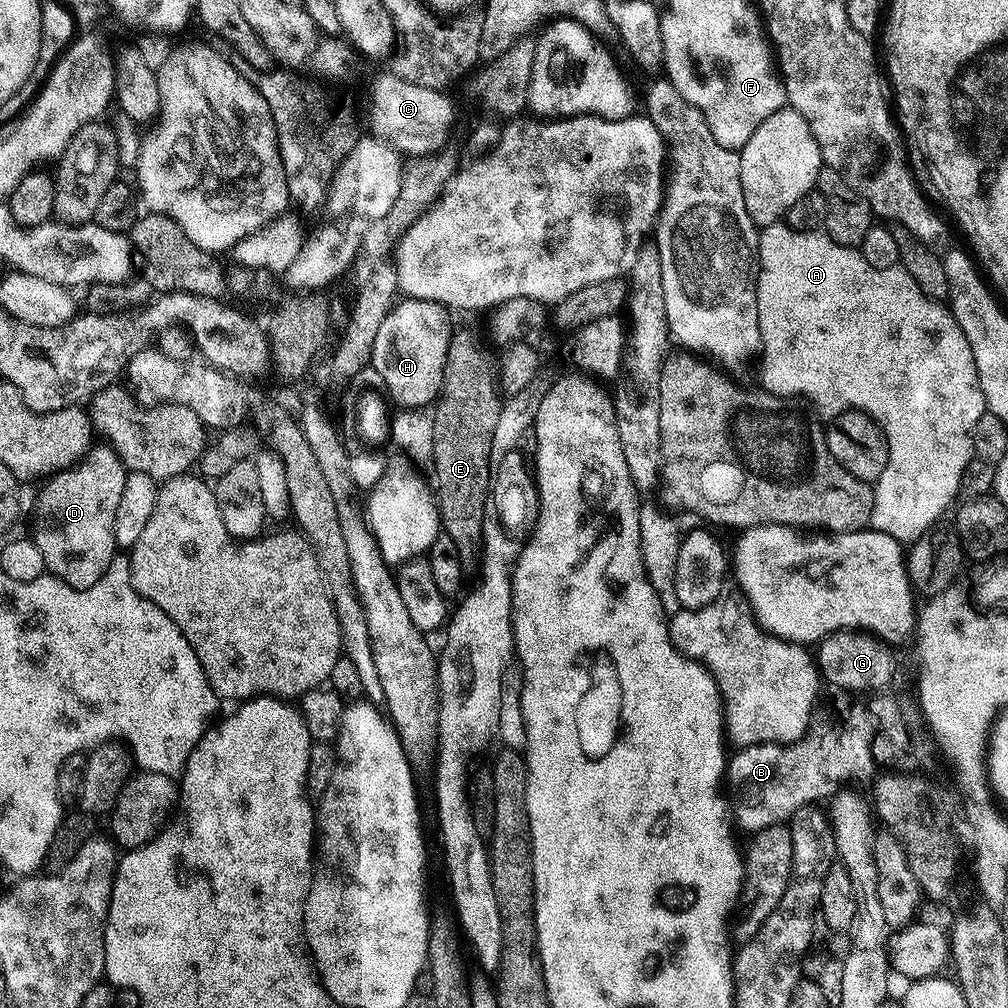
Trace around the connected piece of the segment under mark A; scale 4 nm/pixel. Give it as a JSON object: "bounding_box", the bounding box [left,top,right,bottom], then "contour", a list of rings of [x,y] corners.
{"bounding_box":[756,222,986,546],"contour":[[[777,222],[774,224],[763,225],[758,232],[760,238],[760,254],[758,257],[758,271],[756,273],[756,293],[758,294],[758,326],[760,327],[760,352],[762,355],[760,360],[760,380],[765,389],[774,393],[774,395],[781,398],[792,398],[788,396],[805,396],[808,400],[813,400],[822,411],[825,412],[828,418],[837,416],[839,412],[845,412],[850,408],[858,408],[861,411],[865,411],[869,416],[872,416],[878,423],[880,428],[884,431],[884,436],[888,440],[888,461],[886,462],[886,470],[882,470],[882,474],[878,479],[874,481],[874,491],[876,497],[874,498],[874,510],[872,511],[871,527],[877,532],[882,534],[890,534],[890,538],[899,540],[901,545],[911,546],[911,544],[917,540],[923,532],[927,532],[929,528],[933,527],[937,523],[936,520],[948,507],[953,507],[952,499],[956,496],[956,491],[960,488],[960,479],[964,476],[964,471],[968,468],[968,463],[974,460],[974,449],[972,447],[972,430],[976,425],[978,418],[986,410],[984,402],[984,395],[980,389],[980,383],[978,382],[978,374],[976,373],[976,367],[974,366],[974,356],[970,350],[970,344],[966,342],[966,334],[962,334],[962,330],[958,326],[958,322],[953,318],[951,311],[941,301],[933,300],[932,297],[927,296],[923,290],[918,286],[918,282],[914,282],[912,275],[906,271],[903,266],[897,266],[894,268],[875,268],[870,266],[870,262],[866,262],[866,258],[856,248],[847,248],[841,244],[835,244],[833,240],[829,238],[823,231],[817,230],[814,232],[799,232],[790,227],[787,222]]]}

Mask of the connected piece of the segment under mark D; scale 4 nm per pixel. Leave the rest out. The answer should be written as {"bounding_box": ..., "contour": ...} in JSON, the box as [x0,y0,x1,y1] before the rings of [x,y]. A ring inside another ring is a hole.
{"bounding_box":[30,442,126,588],"contour":[[[100,442],[89,448],[80,463],[67,468],[65,472],[56,473],[55,476],[51,477],[51,479],[43,485],[45,488],[41,490],[40,497],[36,500],[36,509],[32,512],[32,532],[30,532],[30,539],[37,544],[38,551],[42,554],[42,558],[44,559],[44,567],[51,575],[59,576],[61,580],[64,580],[67,584],[75,588],[89,588],[90,586],[94,586],[94,582],[98,582],[98,578],[110,566],[113,556],[117,555],[118,552],[118,545],[115,538],[115,514],[117,513],[118,502],[120,502],[122,497],[126,475],[124,463],[121,462],[116,451],[108,447],[107,443]]]}

